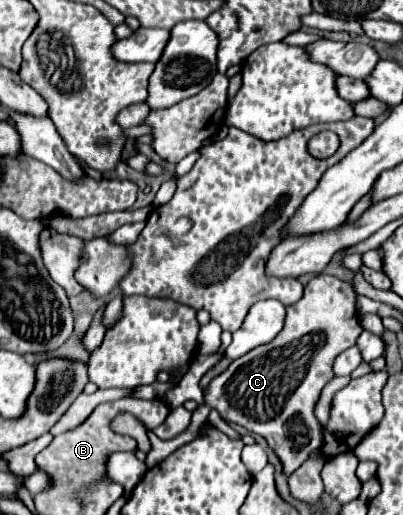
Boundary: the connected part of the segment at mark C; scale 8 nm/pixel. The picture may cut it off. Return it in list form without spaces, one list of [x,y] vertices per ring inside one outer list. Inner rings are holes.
[[[321,273],[307,283],[303,297],[287,307],[285,325],[271,343],[261,345],[255,351],[235,359],[227,371],[211,379],[211,383],[207,385],[207,393],[203,393],[205,401],[193,411],[193,415],[201,415],[205,421],[209,411],[215,409],[225,421],[241,425],[247,431],[265,437],[269,447],[279,455],[285,475],[291,475],[301,463],[307,461],[313,449],[319,449],[323,445],[323,425],[315,417],[315,405],[321,397],[323,387],[335,377],[333,373],[335,357],[345,349],[353,347],[361,331],[363,327],[359,323],[359,315],[355,309],[353,287],[337,277]]]

